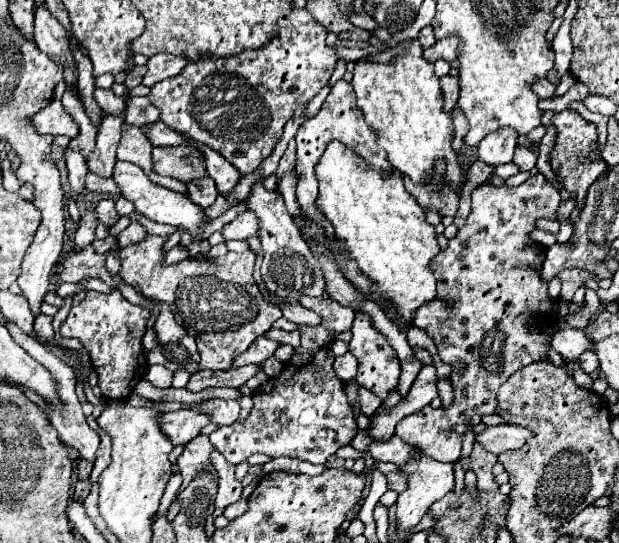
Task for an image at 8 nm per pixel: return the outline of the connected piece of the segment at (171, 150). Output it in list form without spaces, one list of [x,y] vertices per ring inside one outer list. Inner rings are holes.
[[[176,145],[176,147],[154,147],[152,151],[154,171],[158,175],[174,177],[178,181],[192,181],[206,175],[204,159],[192,145]]]

